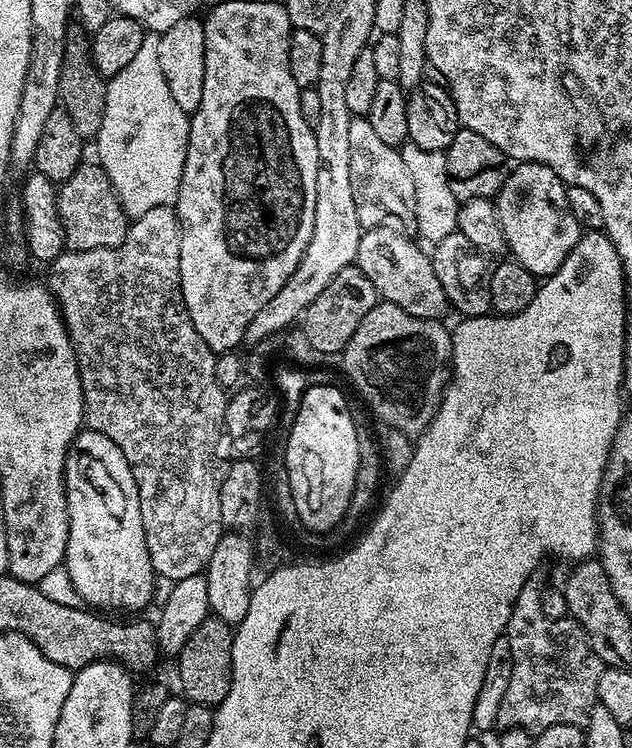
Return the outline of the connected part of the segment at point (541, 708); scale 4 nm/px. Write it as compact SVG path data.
M529 578L512 607L506 635L513 650L513 674L498 712L501 729L541 730L559 723L587 725L590 710L598 703L598 678L605 665L588 645L588 635L577 620L555 620L542 614L540 594L545 581Z

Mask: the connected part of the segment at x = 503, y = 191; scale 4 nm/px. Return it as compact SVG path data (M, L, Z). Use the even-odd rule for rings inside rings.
M520 162L509 171L506 182L501 186L494 197L498 222L502 226L502 234L507 251L511 259L530 270L538 278L547 278L556 273L566 262L570 250L580 240L582 229L578 218L574 218L574 210L570 210L570 198L568 197L568 185L550 170L545 164L529 164Z

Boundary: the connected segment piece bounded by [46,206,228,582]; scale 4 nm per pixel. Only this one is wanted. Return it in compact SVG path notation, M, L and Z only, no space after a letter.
M157 206L154 210L146 210L146 214L135 217L128 225L126 238L113 248L99 248L85 252L64 251L47 269L46 287L51 292L56 304L60 307L60 317L68 331L72 349L78 362L82 394L84 395L84 418L87 427L98 434L106 434L122 454L126 454L126 462L130 462L130 470L134 474L134 482L138 486L138 498L142 510L142 526L146 538L146 550L150 554L152 571L157 577L175 582L182 578L199 576L205 571L214 548L220 537L226 532L222 522L222 506L220 505L220 482L218 472L212 469L212 451L216 448L216 439L221 439L224 426L224 415L228 405L226 389L218 384L214 366L217 353L212 351L206 342L202 342L202 334L194 330L194 322L188 313L188 307L180 285L180 255L182 254L182 238L180 237L180 219L176 217L175 207Z

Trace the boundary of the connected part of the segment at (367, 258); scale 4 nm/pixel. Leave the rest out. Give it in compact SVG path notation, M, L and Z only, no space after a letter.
M368 230L363 233L358 246L355 267L370 278L377 293L387 303L396 304L406 314L414 314L423 320L440 320L450 305L442 290L442 282L438 282L438 274L434 274L431 255L423 252L418 245L406 237L400 236L396 244L388 230Z

